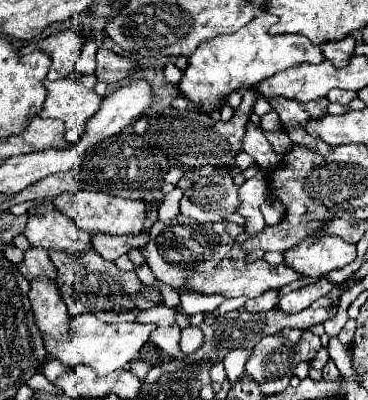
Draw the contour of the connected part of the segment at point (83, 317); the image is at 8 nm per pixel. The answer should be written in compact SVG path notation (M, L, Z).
M80 314L70 318L70 340L54 340L52 336L44 338L44 348L64 366L74 368L78 364L92 368L98 376L106 376L128 362L132 362L142 346L148 342L150 332L154 330L152 324L138 324L138 322L124 322L124 324L106 324L100 322L94 314Z

